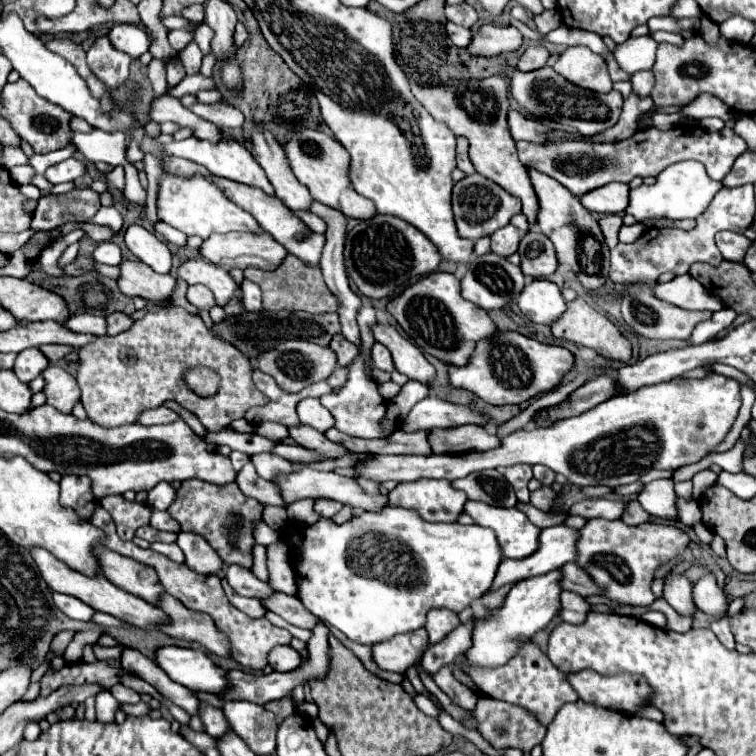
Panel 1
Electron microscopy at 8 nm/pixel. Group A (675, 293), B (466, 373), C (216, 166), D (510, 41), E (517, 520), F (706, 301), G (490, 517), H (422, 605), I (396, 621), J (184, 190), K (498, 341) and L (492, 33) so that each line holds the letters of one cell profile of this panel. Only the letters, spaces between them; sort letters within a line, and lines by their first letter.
A F
B K
C
D L
E G
H I
J

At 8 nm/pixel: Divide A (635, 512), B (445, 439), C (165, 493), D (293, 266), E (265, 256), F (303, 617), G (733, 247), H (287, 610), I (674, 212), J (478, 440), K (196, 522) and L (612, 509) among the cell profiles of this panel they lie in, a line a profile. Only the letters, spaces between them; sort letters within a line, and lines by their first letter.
A
B J
C
D
E
F H
G
I
K
L

